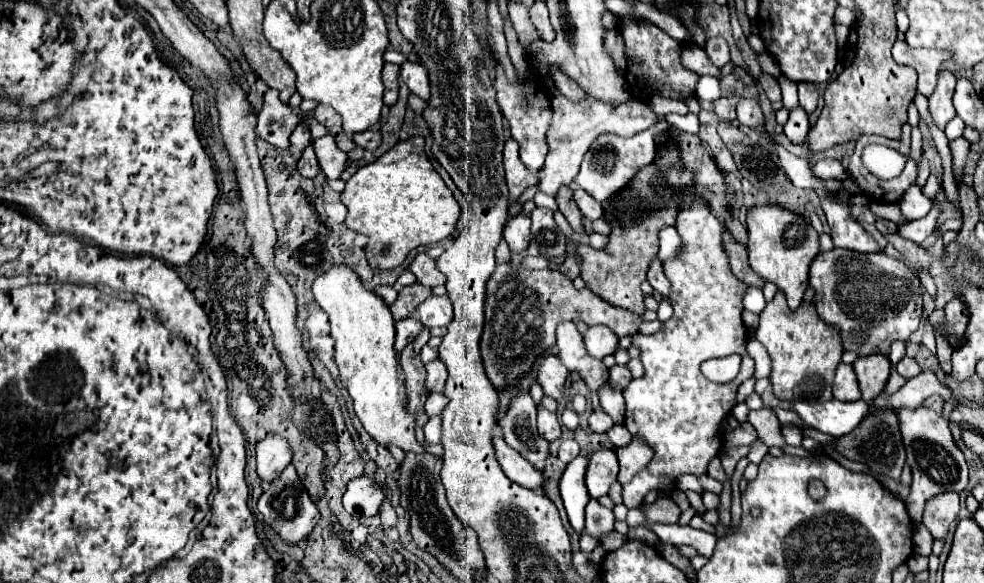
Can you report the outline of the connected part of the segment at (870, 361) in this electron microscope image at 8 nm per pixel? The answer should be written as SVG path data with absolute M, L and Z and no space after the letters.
M881 355L859 357L853 363L853 369L857 373L863 399L867 403L871 403L887 385L887 379L889 379L889 373L891 373L889 357L881 357Z

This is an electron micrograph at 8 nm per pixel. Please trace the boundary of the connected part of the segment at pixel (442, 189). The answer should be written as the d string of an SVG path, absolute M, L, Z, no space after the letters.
M423 137L399 141L381 159L361 167L347 181L341 203L349 209L345 225L369 239L365 253L373 269L395 269L413 249L443 241L461 213L453 193L425 155Z

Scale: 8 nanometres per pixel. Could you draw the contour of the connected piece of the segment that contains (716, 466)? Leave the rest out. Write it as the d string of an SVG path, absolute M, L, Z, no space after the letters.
M715 457L711 463L709 463L709 471L707 471L707 475L709 477L713 477L713 479L717 479L717 481L727 481L727 475L725 475L725 471L723 471L723 467L721 467L721 461L719 461L719 457Z

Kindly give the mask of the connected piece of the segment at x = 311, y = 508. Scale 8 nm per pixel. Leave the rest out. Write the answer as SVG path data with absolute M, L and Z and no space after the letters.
M287 465L281 471L281 475L269 483L269 489L257 501L257 509L261 511L263 519L271 525L271 529L279 533L283 541L293 545L299 543L301 539L307 539L307 535L313 531L313 527L319 521L319 509L317 505L313 505L305 485L301 485L301 479L293 465Z

